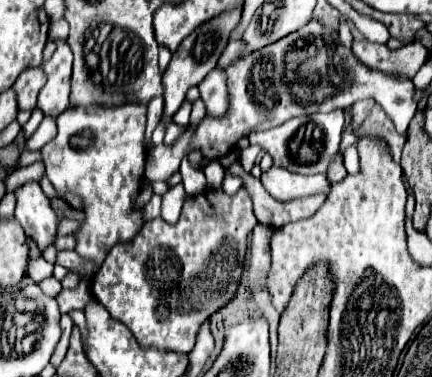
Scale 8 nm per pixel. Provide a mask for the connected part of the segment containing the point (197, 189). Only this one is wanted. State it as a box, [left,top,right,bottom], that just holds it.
[179,157,207,196]

